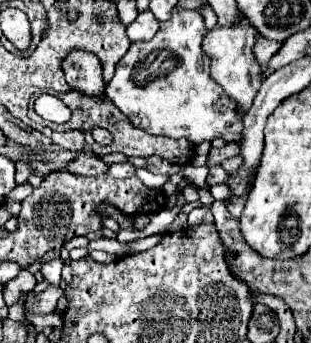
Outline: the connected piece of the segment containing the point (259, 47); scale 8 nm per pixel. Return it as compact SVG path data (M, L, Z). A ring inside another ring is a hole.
M258 35L256 43L254 43L254 57L260 63L260 69L262 69L264 77L268 77L270 73L274 73L274 69L268 69L268 61L274 57L274 53L280 51L282 45L284 45L282 41L270 41L270 39Z

